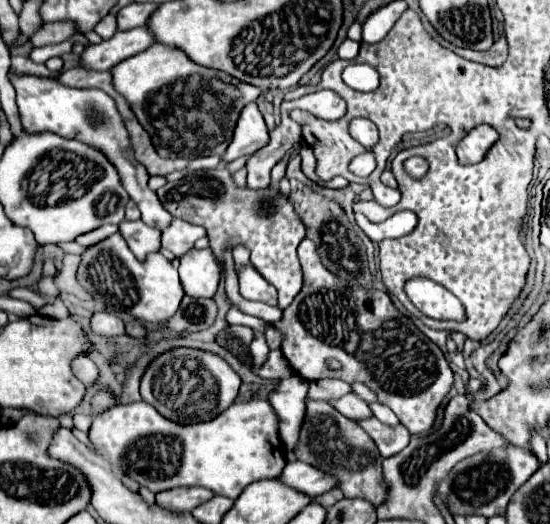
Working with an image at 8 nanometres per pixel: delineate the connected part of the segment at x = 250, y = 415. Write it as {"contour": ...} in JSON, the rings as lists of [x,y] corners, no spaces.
{"contour":[[[258,398],[232,404],[216,418],[198,424],[176,424],[144,400],[118,404],[92,420],[88,438],[92,450],[106,456],[112,468],[154,494],[178,486],[202,486],[236,500],[248,484],[276,478],[286,464],[282,440],[278,440],[278,418],[268,400]]]}

